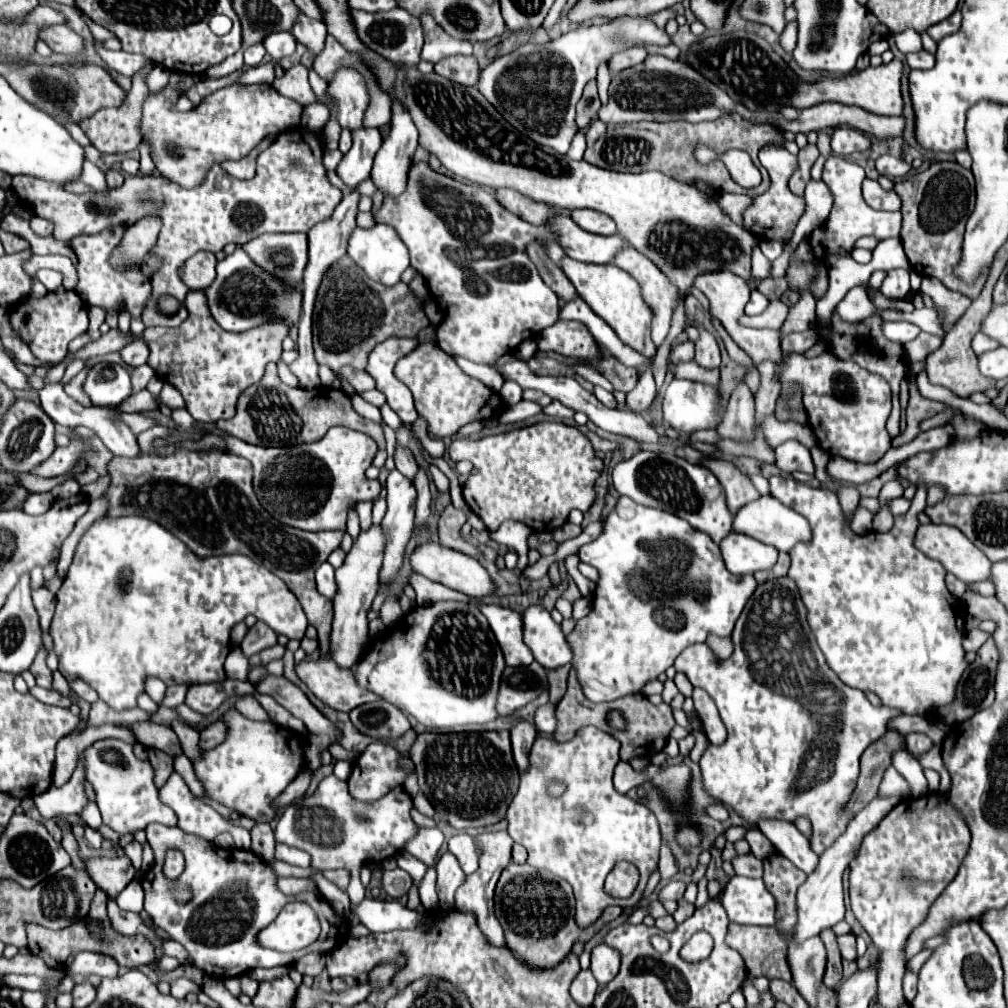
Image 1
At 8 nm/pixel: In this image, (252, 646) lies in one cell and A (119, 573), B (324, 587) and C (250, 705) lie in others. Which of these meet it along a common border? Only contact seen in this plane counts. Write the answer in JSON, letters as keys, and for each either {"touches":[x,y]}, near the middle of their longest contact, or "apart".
{"A":{"touches":[268,626]},"B":"apart","C":"apart"}

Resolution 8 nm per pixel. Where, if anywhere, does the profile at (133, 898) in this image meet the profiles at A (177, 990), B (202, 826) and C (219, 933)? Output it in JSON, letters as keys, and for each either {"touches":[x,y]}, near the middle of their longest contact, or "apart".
{"A":"apart","B":"apart","C":{"touches":[143,892]}}

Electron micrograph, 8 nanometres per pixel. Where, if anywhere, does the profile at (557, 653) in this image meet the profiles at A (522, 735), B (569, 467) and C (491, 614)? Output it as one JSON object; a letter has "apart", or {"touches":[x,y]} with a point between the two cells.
{"A":"apart","B":"apart","C":{"touches":[524,640]}}

